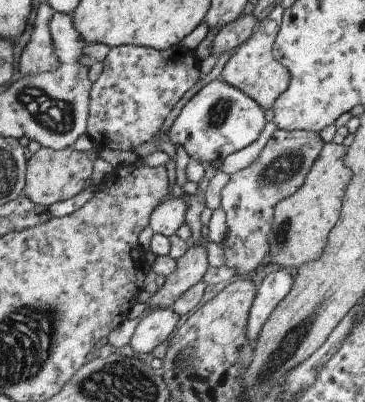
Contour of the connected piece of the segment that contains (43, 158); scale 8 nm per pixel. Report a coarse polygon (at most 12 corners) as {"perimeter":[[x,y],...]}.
{"perimeter":[[40,148],[23,195],[45,208],[75,197],[93,173],[89,152]]}

